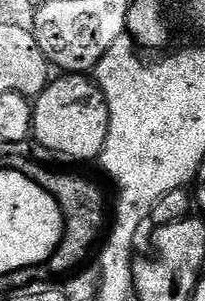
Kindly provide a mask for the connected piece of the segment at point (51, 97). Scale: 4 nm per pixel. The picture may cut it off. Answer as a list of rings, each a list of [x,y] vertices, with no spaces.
[[[63,73],[52,78],[47,88],[34,100],[31,125],[34,142],[39,142],[45,150],[64,155],[67,159],[95,161],[103,152],[107,136],[107,103],[99,88],[86,74]]]

